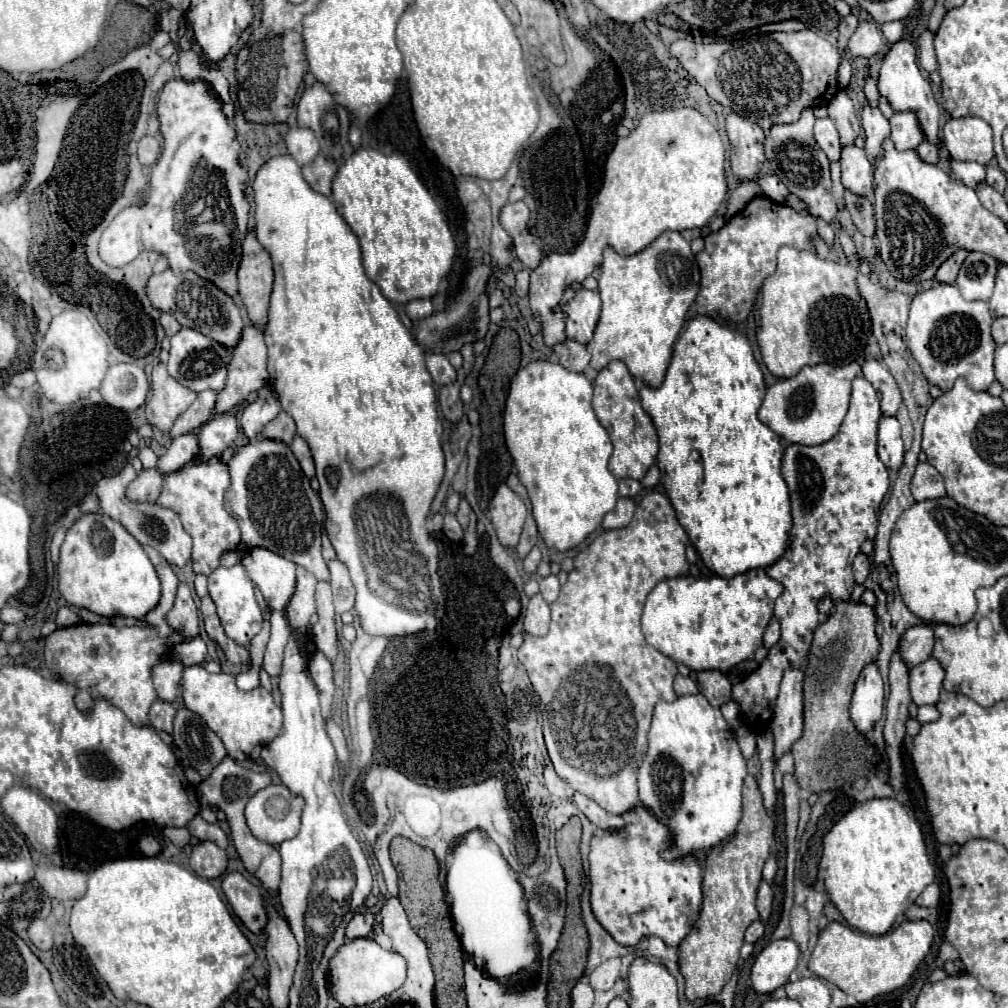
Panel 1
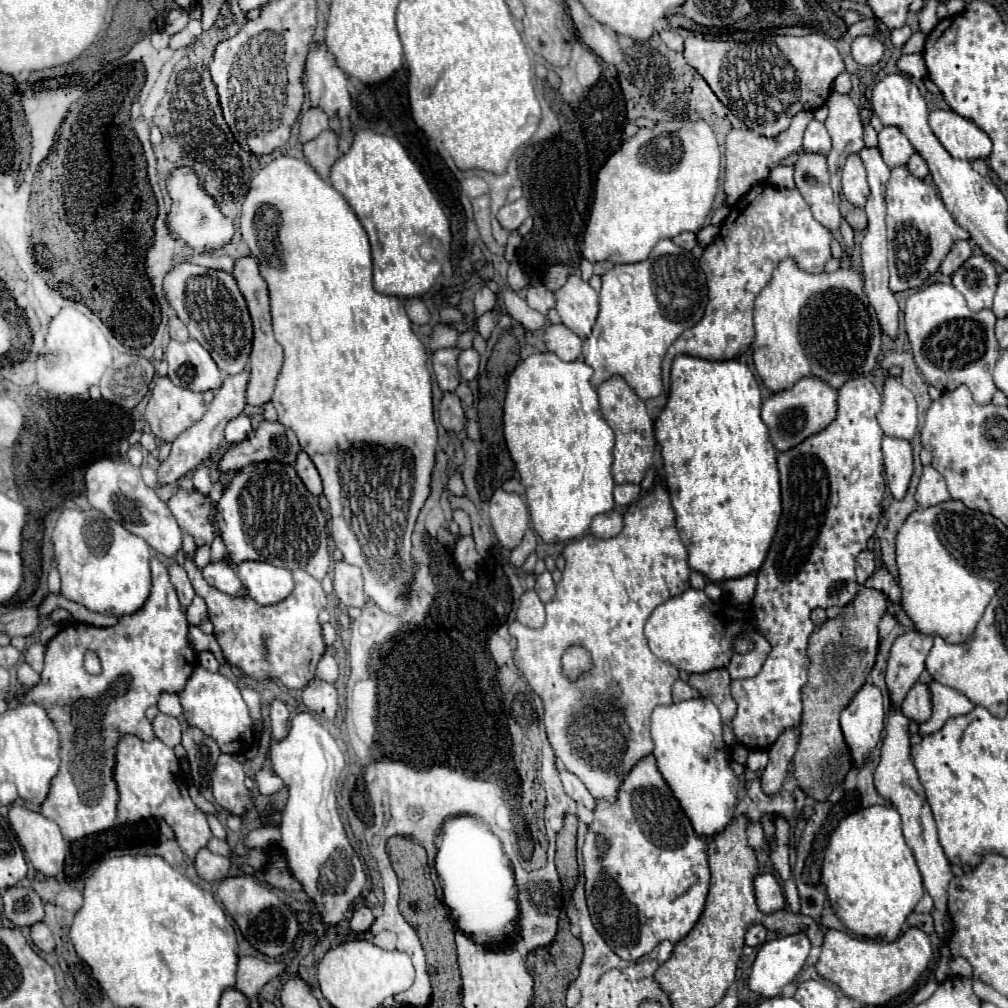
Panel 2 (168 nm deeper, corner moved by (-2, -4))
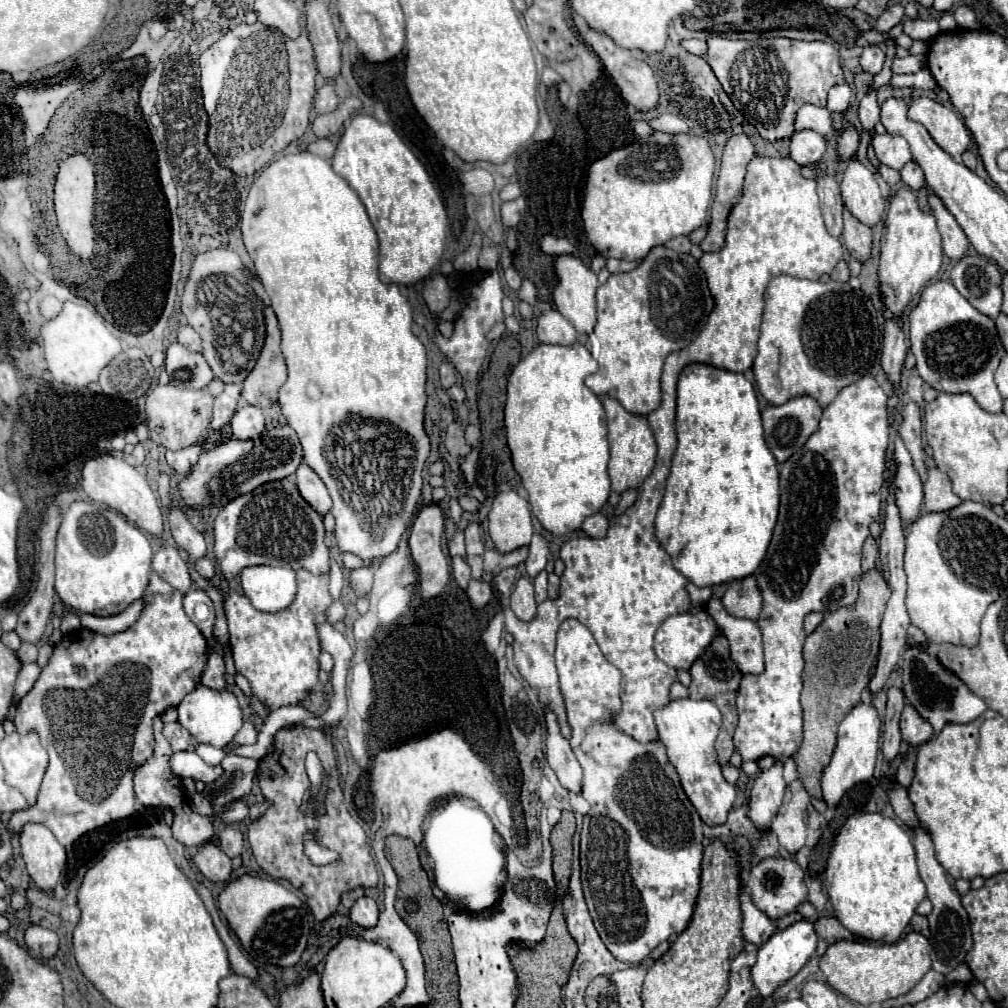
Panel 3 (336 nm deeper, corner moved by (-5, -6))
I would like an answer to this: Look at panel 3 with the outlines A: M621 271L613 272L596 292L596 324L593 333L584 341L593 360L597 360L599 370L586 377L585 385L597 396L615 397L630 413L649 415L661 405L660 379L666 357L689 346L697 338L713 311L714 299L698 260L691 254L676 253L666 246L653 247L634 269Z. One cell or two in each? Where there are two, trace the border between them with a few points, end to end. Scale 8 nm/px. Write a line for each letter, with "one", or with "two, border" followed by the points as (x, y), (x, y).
A: one

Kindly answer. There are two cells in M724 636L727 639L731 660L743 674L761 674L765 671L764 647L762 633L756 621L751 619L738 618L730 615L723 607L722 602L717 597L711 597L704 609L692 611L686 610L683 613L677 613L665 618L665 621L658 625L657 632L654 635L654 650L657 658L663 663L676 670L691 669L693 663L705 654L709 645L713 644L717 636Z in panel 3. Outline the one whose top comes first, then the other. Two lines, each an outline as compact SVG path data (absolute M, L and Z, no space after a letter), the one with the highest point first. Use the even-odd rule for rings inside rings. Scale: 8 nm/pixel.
M717 597L705 606L727 639L731 660L743 674L765 671L762 633L756 621L730 615Z
M705 607L696 611L686 610L665 618L665 621L658 625L654 635L654 650L657 658L669 667L676 670L688 670L697 659L705 654L715 638L722 635L722 630Z

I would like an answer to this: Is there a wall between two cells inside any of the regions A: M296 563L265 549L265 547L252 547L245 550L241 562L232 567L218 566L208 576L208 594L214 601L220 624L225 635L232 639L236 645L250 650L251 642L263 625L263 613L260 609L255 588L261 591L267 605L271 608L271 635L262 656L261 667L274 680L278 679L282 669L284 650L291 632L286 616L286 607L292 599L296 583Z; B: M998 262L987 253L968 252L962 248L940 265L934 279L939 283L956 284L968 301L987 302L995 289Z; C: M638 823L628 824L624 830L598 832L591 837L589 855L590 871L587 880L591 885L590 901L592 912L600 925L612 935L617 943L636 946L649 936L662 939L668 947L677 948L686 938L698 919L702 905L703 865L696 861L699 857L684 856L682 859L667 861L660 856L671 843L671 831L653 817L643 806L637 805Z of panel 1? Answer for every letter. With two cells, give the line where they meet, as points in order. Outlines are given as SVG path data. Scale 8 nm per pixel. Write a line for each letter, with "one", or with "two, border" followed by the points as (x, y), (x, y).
A: two, border (241, 562), (247, 575), (255, 587)
B: two, border (969, 252), (959, 267), (955, 283)
C: one

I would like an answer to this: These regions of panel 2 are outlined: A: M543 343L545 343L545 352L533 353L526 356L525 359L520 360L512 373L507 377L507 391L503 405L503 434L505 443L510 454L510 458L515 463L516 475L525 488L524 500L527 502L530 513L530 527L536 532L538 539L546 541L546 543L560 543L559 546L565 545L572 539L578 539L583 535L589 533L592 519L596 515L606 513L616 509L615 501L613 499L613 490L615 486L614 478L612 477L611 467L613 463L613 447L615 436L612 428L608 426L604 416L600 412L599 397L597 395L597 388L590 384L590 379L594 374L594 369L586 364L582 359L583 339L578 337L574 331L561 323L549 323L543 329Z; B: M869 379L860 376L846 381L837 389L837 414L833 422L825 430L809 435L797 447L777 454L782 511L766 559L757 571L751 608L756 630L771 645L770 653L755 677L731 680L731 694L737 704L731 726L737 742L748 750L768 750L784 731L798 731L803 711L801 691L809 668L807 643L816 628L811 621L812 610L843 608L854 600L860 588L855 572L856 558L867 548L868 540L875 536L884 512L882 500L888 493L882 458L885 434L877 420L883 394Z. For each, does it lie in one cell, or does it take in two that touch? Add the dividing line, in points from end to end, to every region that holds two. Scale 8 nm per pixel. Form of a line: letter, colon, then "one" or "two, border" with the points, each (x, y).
A: two, border (546, 351), (553, 352), (563, 360), (581, 359)
B: one

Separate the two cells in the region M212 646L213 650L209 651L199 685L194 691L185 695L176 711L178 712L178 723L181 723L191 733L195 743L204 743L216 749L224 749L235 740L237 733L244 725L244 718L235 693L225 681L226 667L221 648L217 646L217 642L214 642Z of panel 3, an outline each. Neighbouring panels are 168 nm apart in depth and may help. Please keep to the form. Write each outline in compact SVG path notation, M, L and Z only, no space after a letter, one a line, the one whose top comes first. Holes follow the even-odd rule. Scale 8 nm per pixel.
M217 642L212 644L213 650L209 651L206 667L201 676L200 683L208 685L211 689L223 689L228 686L225 681L226 667L223 661L221 648L217 646Z
M199 682L194 691L185 695L177 706L178 723L191 733L195 743L212 745L216 749L228 748L244 725L243 711L235 696L229 685L223 689L211 689L208 685Z

